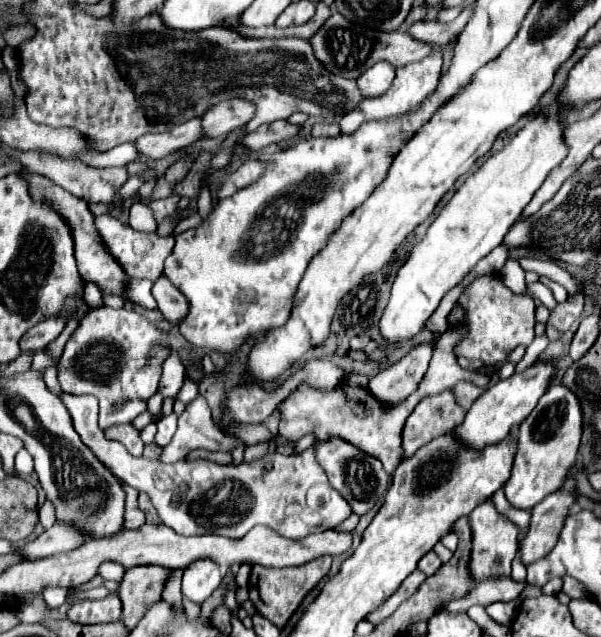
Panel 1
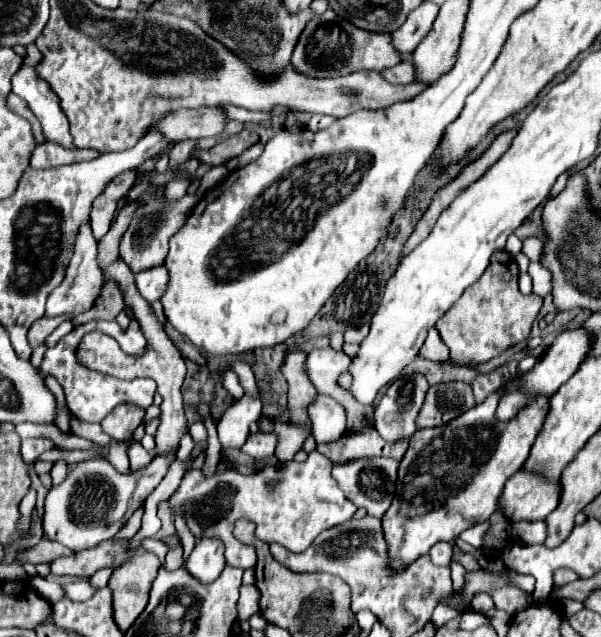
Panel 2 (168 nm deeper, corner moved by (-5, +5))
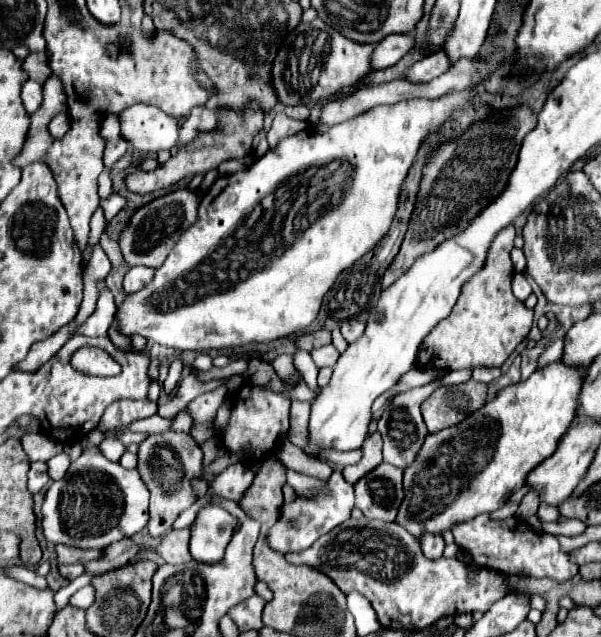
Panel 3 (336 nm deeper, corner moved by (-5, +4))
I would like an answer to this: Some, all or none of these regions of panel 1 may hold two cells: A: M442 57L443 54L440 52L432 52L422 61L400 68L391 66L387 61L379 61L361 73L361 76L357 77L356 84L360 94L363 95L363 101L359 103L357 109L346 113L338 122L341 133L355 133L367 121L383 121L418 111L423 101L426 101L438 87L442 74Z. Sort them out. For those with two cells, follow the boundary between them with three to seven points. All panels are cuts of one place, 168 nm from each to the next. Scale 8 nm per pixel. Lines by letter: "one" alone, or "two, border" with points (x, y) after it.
A: two, border (395, 68), (391, 85), (382, 94), (363, 98)

